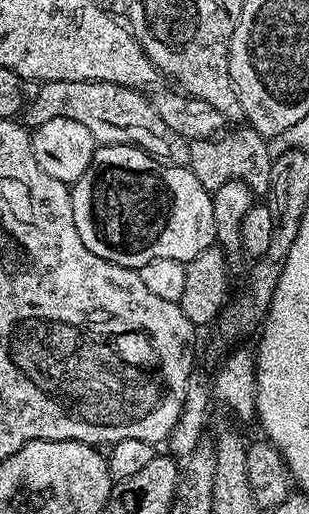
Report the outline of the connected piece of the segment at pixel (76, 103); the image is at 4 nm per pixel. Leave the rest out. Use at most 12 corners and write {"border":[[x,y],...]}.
{"border":[[44,82],[25,107],[34,128],[77,120],[96,143],[135,146],[187,166],[188,139],[146,93]]}

